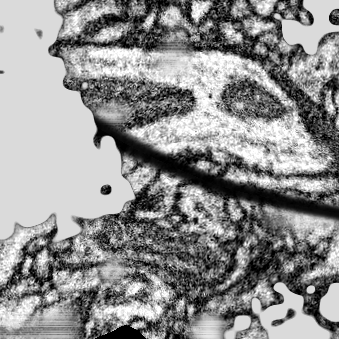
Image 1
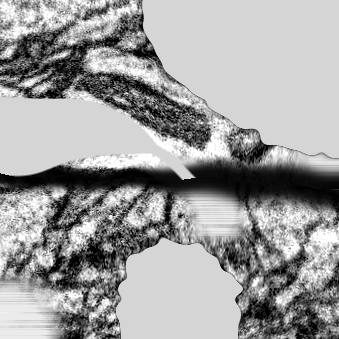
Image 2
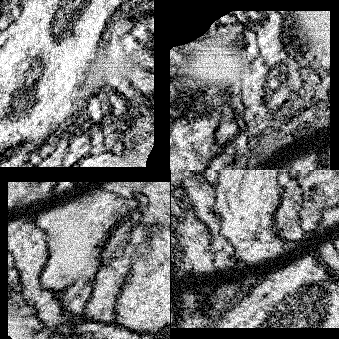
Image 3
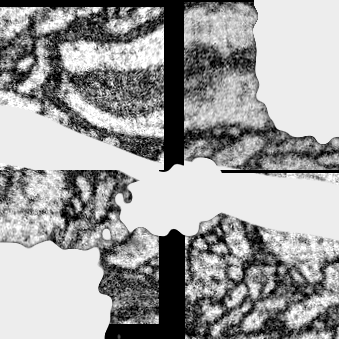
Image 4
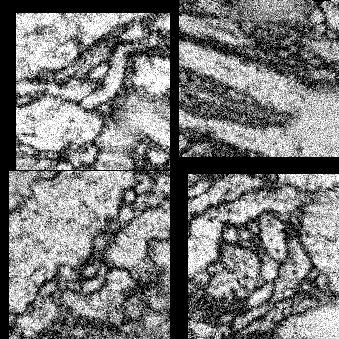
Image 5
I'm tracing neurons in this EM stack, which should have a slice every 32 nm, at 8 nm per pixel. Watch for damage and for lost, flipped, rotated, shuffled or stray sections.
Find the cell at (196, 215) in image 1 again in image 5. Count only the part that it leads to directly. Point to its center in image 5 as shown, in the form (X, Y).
(242, 276)

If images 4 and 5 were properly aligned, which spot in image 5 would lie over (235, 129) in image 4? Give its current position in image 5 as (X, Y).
(275, 179)

